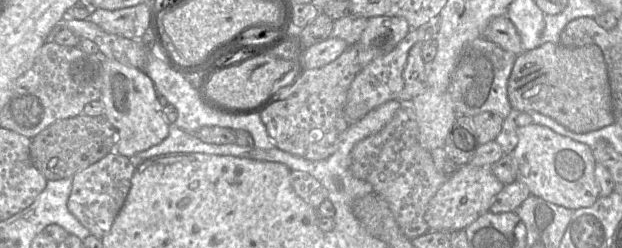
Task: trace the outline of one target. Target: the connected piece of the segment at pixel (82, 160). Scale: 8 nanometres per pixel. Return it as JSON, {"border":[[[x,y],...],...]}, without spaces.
{"border":[[[104,115],[77,116],[60,119],[38,133],[30,142],[30,157],[34,166],[47,180],[61,180],[76,173],[113,152],[117,142],[117,129]]]}

